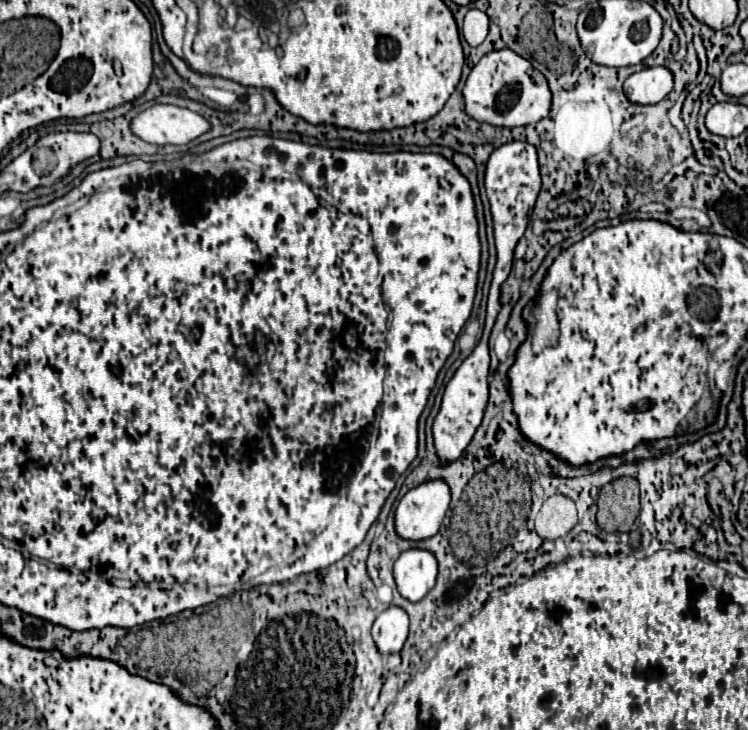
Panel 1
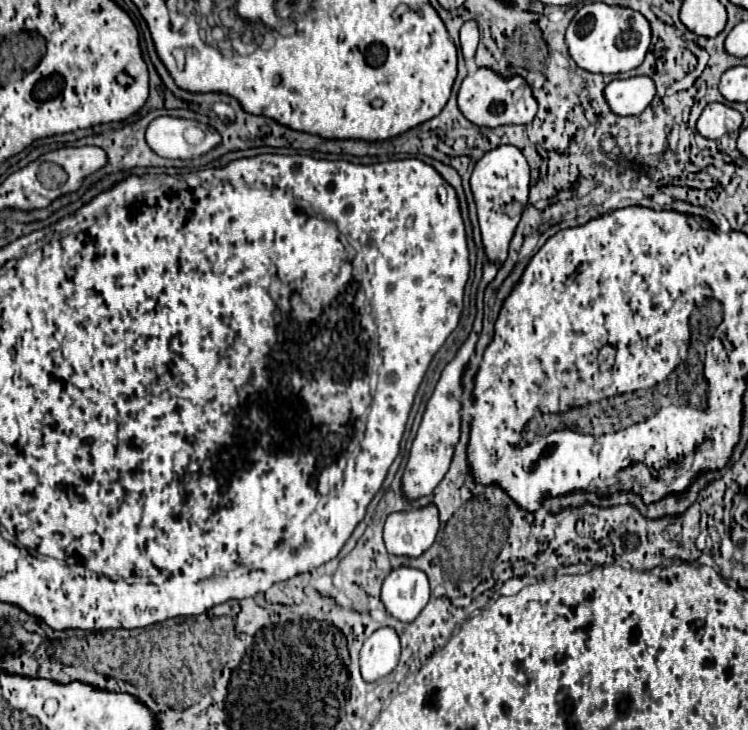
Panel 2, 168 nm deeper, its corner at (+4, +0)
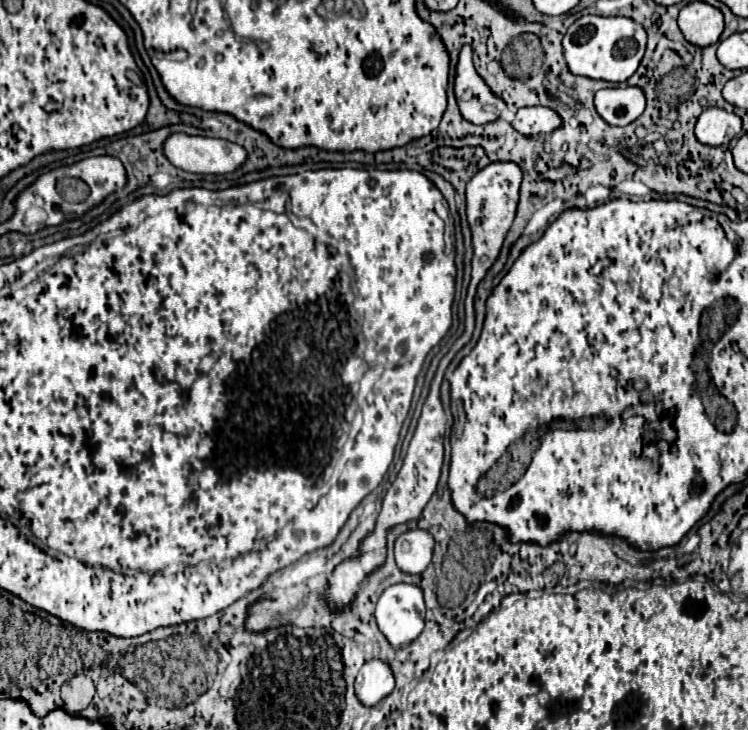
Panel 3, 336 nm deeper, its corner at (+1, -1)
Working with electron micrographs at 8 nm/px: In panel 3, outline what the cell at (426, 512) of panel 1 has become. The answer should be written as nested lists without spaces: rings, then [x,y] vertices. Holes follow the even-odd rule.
[[[406,530],[394,542],[396,564],[402,572],[420,574],[428,568],[434,552],[434,538],[428,530]]]

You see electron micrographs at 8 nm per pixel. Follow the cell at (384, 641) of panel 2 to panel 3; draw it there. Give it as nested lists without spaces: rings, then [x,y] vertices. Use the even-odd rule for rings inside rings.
[[[380,658],[368,660],[362,666],[354,686],[356,686],[356,694],[360,702],[368,706],[378,704],[394,688],[394,672],[390,668],[390,662],[380,660]]]

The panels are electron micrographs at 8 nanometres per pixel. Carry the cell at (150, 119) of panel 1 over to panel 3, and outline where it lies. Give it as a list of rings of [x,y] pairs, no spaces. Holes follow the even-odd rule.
[[[174,132],[164,140],[164,156],[180,170],[194,174],[226,174],[236,170],[246,152],[242,146],[210,136]]]

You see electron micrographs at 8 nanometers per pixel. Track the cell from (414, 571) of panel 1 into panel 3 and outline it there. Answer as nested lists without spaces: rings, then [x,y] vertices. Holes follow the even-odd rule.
[[[416,584],[386,588],[376,604],[376,622],[392,646],[410,644],[424,628],[424,592]]]

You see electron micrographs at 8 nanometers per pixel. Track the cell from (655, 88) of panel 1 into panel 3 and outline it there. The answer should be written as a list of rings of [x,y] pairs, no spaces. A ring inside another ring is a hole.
[[[614,86],[596,92],[598,114],[612,126],[632,124],[646,108],[646,96],[638,86]]]

